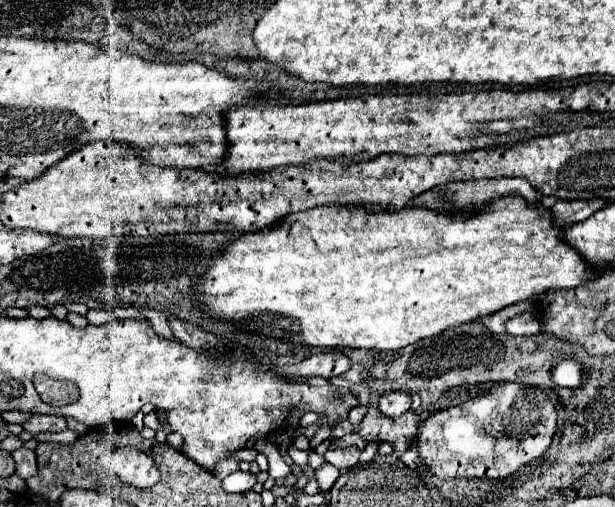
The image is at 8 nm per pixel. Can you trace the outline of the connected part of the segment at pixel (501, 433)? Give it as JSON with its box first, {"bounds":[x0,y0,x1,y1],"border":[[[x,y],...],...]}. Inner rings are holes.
{"bounds":[415,383,557,479],"border":[[[495,383],[489,393],[477,395],[477,397],[469,399],[467,403],[461,403],[457,407],[449,407],[449,409],[443,409],[443,411],[437,411],[435,415],[431,415],[421,425],[419,433],[415,435],[415,441],[419,445],[419,457],[437,477],[503,479],[503,477],[513,475],[519,467],[539,459],[547,451],[555,429],[557,429],[555,407],[541,389],[529,387],[529,385],[519,385],[519,383]],[[525,415],[535,415],[535,423],[527,425]],[[515,425],[517,427],[525,425],[527,429],[517,433]]]}

